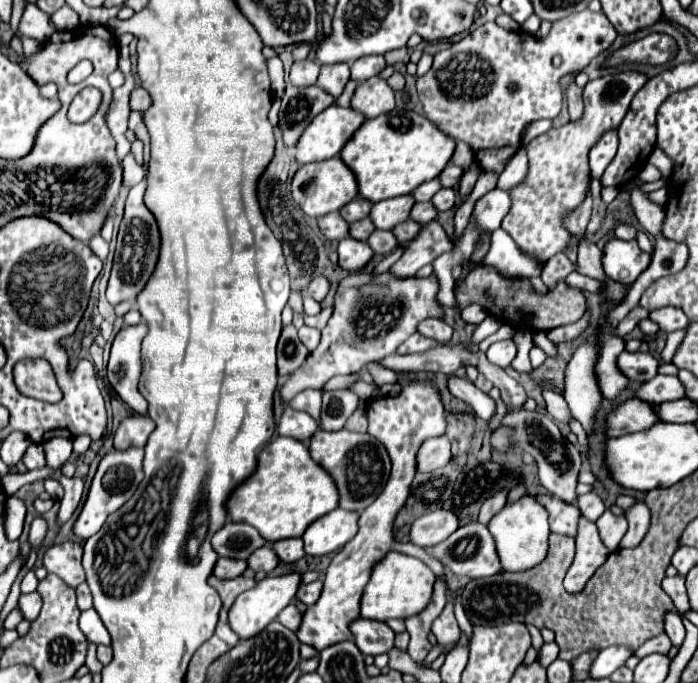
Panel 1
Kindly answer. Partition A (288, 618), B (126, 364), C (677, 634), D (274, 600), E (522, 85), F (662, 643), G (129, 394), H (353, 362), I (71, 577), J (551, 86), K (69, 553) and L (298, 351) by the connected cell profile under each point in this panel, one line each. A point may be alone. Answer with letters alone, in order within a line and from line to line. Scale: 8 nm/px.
A
B G
C
D
E J
F
H
I K
L

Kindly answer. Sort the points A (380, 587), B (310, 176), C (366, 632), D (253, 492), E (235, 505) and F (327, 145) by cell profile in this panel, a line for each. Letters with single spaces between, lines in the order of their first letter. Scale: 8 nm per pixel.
A
B
C
D E
F

